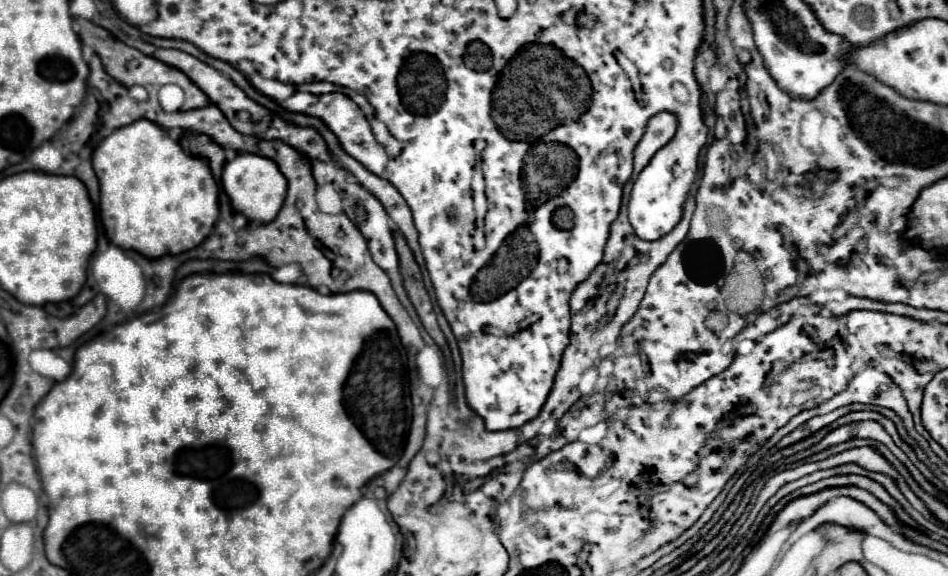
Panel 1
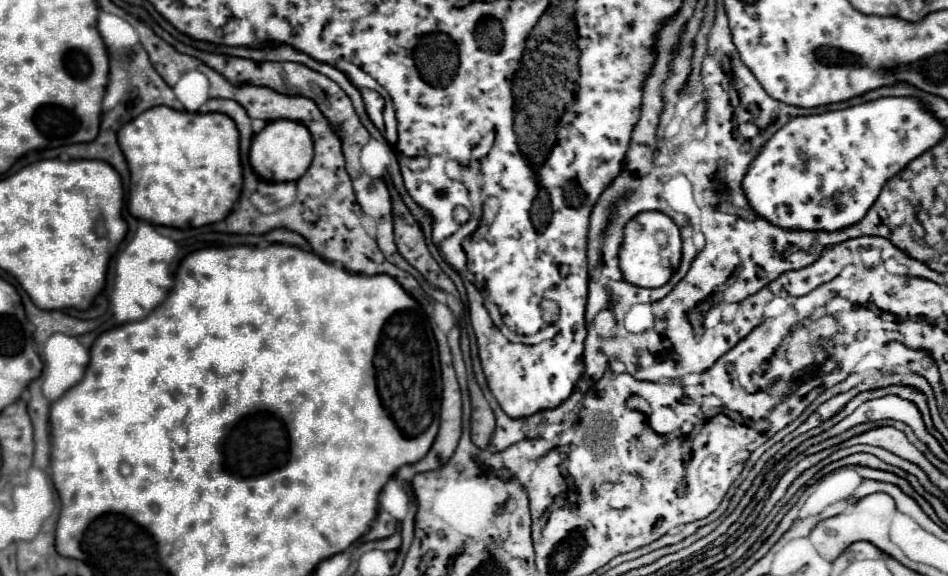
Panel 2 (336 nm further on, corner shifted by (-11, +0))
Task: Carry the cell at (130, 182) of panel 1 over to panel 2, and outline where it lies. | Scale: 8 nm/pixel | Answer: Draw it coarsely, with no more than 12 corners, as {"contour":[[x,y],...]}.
{"contour":[[155,106],[119,130],[129,212],[223,220],[241,194],[239,130]]}

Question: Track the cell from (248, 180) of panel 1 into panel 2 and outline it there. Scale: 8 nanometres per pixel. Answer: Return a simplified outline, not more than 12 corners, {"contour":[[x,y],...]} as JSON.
{"contour":[[269,122],[249,152],[269,182],[299,180],[313,158],[307,126]]}

